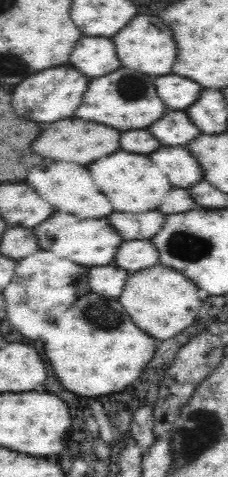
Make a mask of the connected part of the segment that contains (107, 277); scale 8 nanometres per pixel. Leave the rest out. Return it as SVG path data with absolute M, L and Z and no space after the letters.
M112 263L87 268L89 291L104 298L117 299L130 274Z

